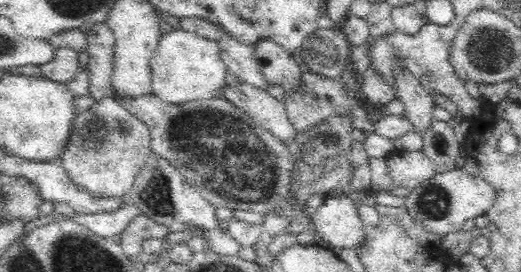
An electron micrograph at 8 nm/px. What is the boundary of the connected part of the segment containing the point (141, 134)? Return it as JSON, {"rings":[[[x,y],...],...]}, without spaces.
{"rings":[[[113,96],[102,97],[87,111],[78,111],[71,127],[72,135],[61,163],[66,173],[79,186],[91,191],[94,197],[126,196],[134,185],[139,171],[147,163],[151,150],[149,128],[137,117],[131,115],[125,106]]]}

